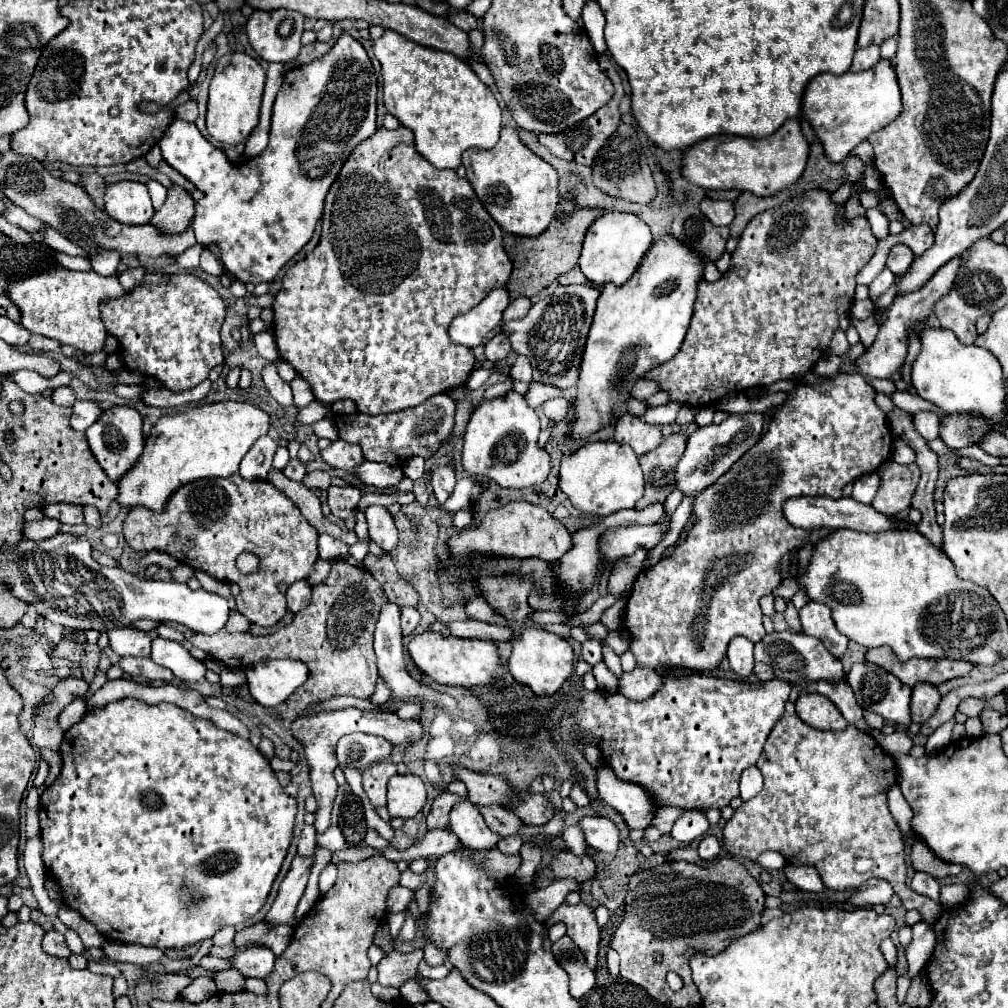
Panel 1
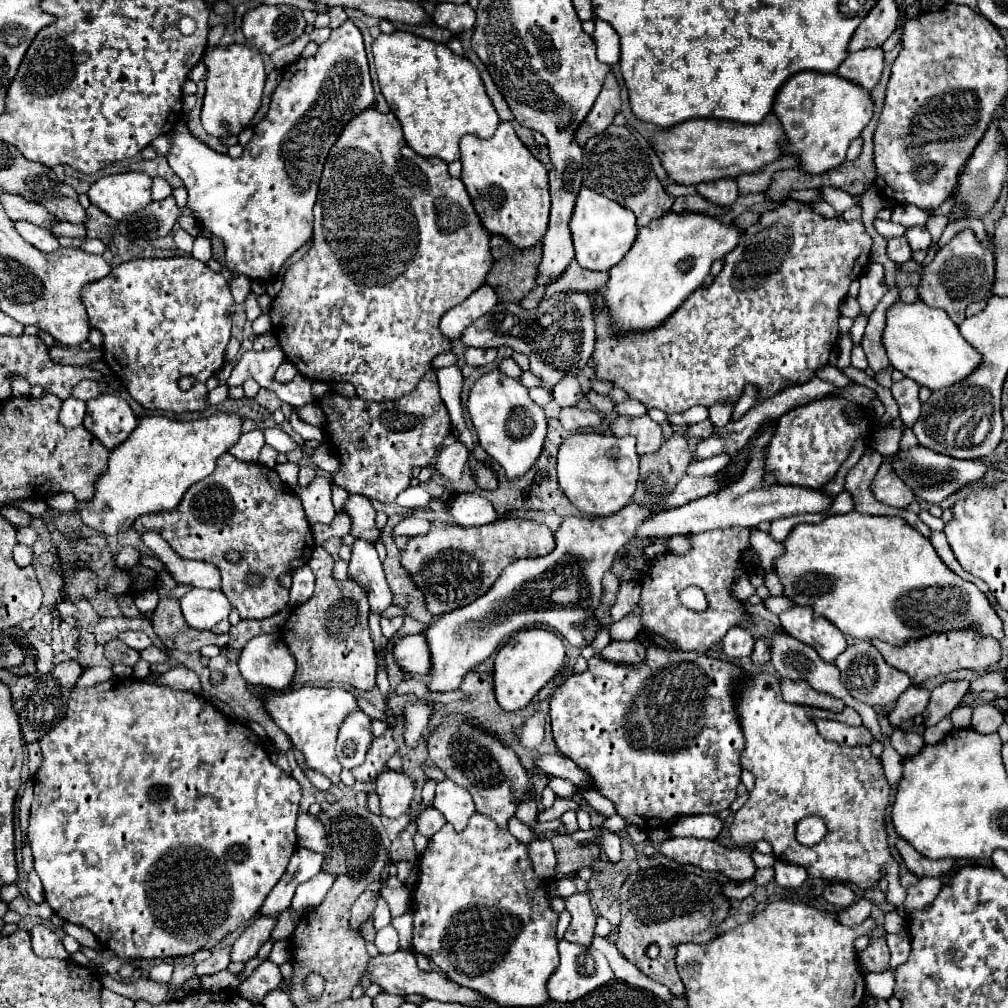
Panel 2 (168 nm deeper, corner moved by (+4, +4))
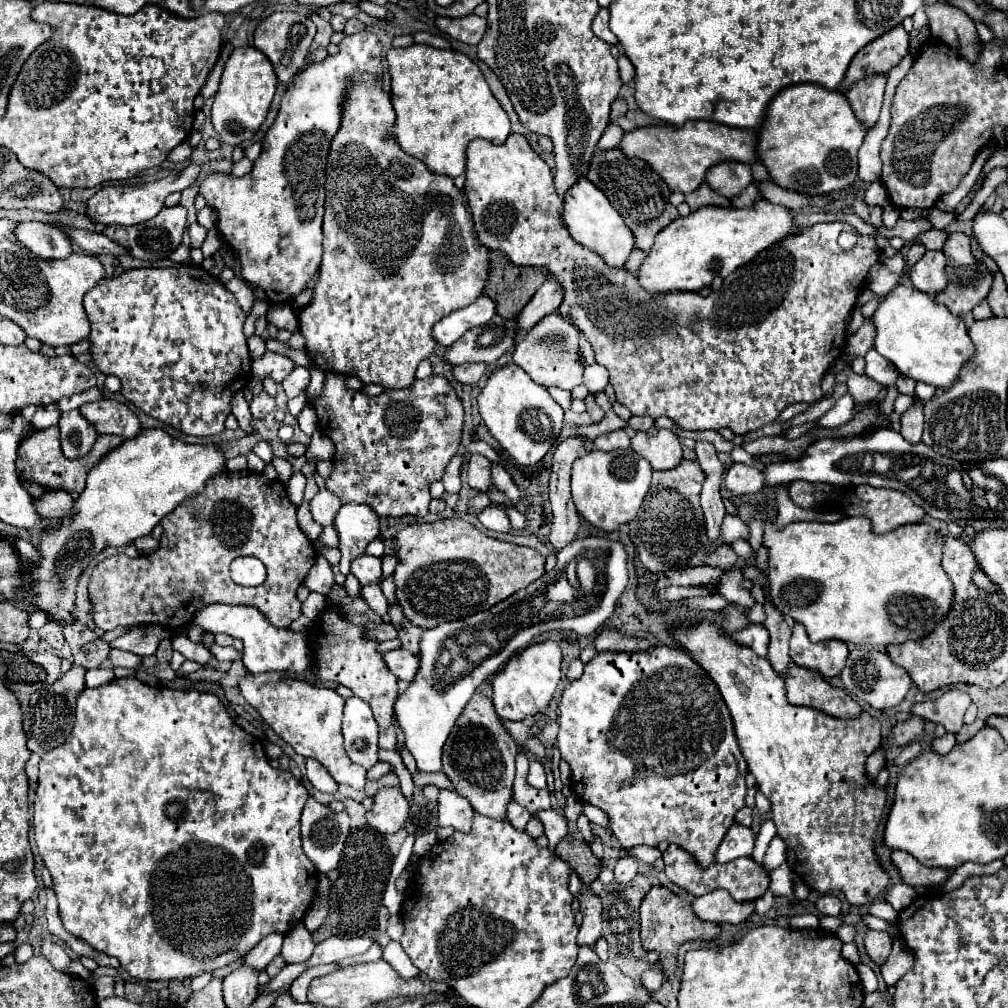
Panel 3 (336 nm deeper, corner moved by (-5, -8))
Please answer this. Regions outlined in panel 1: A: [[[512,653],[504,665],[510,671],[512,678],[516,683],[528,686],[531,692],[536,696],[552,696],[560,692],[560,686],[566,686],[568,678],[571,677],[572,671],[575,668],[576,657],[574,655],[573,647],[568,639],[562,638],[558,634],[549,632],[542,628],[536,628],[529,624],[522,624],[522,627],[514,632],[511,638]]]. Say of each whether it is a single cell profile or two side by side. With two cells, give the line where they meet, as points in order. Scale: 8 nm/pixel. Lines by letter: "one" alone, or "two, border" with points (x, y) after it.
A: one

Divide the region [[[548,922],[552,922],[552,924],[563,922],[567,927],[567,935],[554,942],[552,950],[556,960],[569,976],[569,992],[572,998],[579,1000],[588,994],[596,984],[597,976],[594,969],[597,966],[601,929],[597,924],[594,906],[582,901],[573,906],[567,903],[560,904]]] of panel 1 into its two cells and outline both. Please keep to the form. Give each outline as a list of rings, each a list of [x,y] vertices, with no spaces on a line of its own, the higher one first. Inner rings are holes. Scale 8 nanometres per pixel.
[[[580,901],[579,904],[560,904],[550,916],[548,922],[563,922],[567,927],[567,935],[586,957],[588,967],[596,968],[601,929],[597,924],[594,906]]]
[[[568,935],[552,945],[556,960],[569,976],[569,992],[572,998],[579,1000],[588,994],[596,984],[596,973],[588,967],[586,957]]]

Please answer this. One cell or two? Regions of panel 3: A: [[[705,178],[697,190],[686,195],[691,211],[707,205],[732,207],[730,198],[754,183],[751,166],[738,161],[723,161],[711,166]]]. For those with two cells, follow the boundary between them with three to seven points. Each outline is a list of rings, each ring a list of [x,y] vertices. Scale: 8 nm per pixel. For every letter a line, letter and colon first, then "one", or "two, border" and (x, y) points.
A: two, border (706, 180), (715, 190), (729, 199)

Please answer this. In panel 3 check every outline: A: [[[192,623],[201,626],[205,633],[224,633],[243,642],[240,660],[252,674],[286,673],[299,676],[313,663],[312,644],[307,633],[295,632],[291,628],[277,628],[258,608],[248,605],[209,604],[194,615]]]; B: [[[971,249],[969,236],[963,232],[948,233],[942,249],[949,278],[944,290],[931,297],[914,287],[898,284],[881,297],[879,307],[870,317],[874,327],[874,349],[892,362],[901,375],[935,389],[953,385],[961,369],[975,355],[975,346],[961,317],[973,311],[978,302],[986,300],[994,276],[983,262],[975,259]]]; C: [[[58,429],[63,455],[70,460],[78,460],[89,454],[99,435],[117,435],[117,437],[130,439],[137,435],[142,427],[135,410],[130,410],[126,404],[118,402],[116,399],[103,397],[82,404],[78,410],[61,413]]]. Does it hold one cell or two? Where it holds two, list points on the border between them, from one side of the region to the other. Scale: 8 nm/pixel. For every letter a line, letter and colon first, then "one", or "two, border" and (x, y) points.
A: one
B: two, border (934, 297), (938, 303), (941, 303), (954, 315), (960, 317)
C: two, border (79, 409), (78, 411), (94, 425), (99, 434)

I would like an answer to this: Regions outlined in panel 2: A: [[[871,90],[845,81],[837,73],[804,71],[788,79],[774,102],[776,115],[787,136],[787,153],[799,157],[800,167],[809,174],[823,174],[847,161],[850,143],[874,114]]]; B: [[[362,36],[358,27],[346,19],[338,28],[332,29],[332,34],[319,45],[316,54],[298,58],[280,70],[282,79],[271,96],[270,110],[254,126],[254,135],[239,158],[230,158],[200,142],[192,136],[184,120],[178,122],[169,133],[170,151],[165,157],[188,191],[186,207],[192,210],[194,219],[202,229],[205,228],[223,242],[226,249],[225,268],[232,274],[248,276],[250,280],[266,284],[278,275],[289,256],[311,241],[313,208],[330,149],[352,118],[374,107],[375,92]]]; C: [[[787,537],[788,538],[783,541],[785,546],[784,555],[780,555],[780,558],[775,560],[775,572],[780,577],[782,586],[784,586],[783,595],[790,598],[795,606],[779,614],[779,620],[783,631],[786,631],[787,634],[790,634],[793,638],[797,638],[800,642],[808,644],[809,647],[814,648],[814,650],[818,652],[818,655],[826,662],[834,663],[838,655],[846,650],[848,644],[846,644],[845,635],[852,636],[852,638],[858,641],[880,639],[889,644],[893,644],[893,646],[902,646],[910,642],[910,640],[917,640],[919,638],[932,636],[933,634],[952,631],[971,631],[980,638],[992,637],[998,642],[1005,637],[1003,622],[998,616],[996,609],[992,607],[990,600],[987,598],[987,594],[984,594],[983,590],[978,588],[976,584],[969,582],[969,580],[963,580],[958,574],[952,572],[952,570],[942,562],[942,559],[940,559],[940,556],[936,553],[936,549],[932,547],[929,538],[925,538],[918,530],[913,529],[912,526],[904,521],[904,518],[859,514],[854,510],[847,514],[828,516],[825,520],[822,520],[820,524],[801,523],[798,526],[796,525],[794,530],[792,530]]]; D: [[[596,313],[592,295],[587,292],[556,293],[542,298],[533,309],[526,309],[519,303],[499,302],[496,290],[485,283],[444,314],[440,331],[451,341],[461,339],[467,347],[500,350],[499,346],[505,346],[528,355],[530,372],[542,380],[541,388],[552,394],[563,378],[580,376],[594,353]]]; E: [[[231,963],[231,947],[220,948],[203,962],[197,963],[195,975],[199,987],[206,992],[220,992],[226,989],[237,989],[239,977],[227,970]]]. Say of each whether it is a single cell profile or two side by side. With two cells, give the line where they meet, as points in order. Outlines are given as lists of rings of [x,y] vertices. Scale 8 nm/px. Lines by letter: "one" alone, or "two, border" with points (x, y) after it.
A: one
B: one
C: two, border (795, 605), (808, 605), (816, 616), (825, 617), (845, 634)
D: two, border (499, 302), (487, 313), (472, 321), (460, 334), (461, 338)
E: two, border (226, 970), (221, 969), (215, 973), (197, 976)

